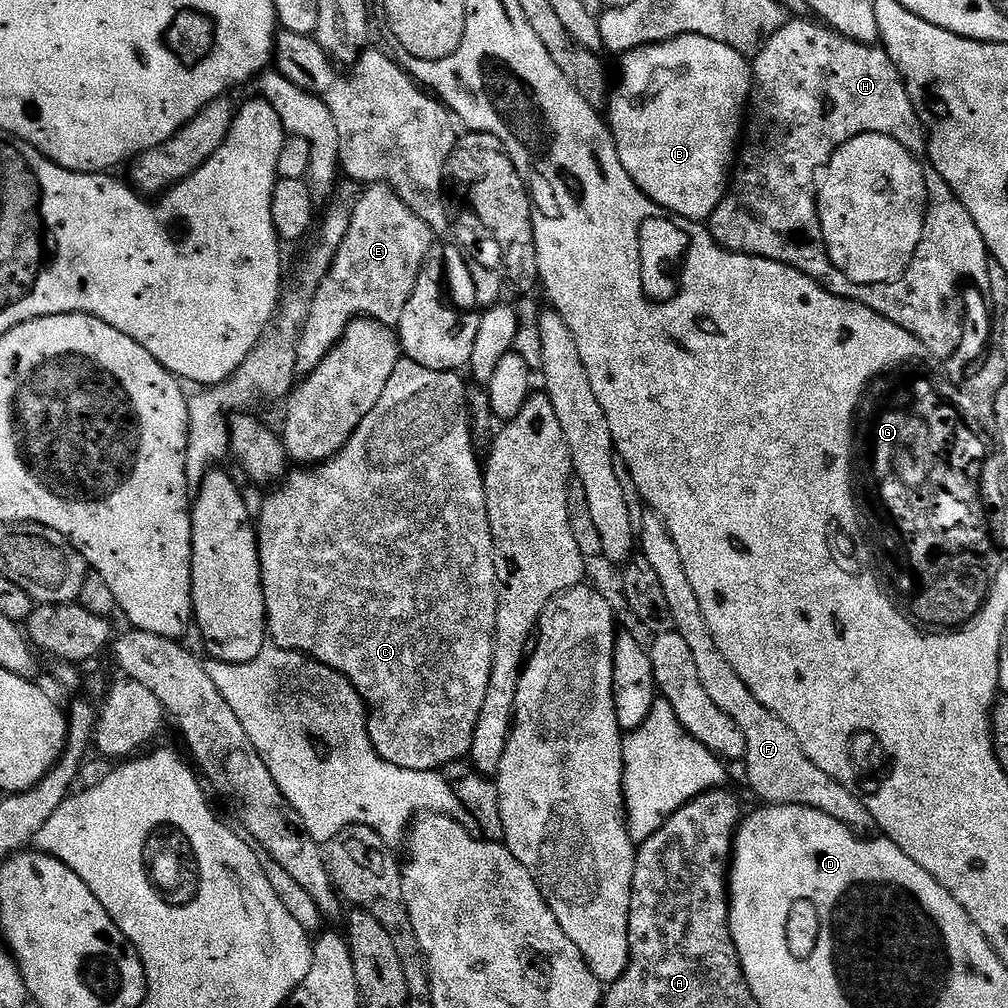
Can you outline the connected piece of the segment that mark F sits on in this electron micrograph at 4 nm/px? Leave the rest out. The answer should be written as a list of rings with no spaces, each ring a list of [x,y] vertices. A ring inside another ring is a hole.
[[[644,510],[638,516],[638,548],[646,562],[654,566],[658,582],[662,582],[662,594],[666,594],[666,606],[670,606],[673,629],[682,634],[683,641],[694,654],[698,682],[702,682],[707,703],[711,707],[713,704],[718,711],[725,712],[732,719],[731,723],[744,735],[742,761],[744,760],[744,768],[748,771],[749,786],[764,799],[761,801],[765,805],[810,806],[814,810],[822,810],[822,814],[830,814],[830,818],[842,822],[848,828],[860,830],[864,820],[866,824],[863,802],[850,790],[846,790],[846,786],[830,778],[830,774],[818,770],[818,766],[814,766],[810,758],[806,758],[791,730],[773,712],[766,710],[766,706],[762,706],[758,698],[750,694],[742,678],[734,674],[730,662],[726,662],[726,658],[722,658],[722,654],[714,646],[714,638],[696,605],[694,590],[690,590],[690,582],[681,566],[672,536],[668,533],[665,521],[651,510]]]

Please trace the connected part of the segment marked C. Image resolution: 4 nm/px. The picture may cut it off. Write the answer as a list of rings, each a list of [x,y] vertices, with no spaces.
[[[407,358],[401,359],[396,365],[390,378],[386,382],[386,388],[382,390],[382,396],[362,418],[362,422],[352,431],[352,436],[335,452],[325,460],[323,464],[315,466],[304,466],[300,472],[289,471],[285,475],[279,486],[273,487],[272,492],[264,500],[264,505],[260,508],[260,520],[258,516],[258,543],[260,546],[260,569],[262,570],[262,582],[264,583],[264,601],[266,602],[266,632],[271,643],[278,648],[288,648],[291,652],[303,652],[305,656],[311,656],[320,664],[325,664],[333,668],[335,672],[340,672],[356,688],[356,693],[364,700],[367,708],[366,725],[368,727],[368,738],[376,753],[386,762],[394,766],[402,766],[406,770],[422,770],[431,772],[433,770],[444,770],[447,764],[452,764],[455,760],[460,760],[469,755],[472,745],[473,728],[477,722],[477,716],[482,708],[482,702],[486,700],[486,690],[489,686],[489,676],[492,673],[492,646],[494,643],[494,633],[496,630],[496,573],[492,567],[492,531],[488,525],[488,508],[486,506],[486,494],[484,493],[484,477],[482,475],[482,464],[476,461],[476,452],[472,449],[472,436],[468,433],[470,416],[466,411],[466,384],[459,380],[456,372],[439,372],[418,366]]]

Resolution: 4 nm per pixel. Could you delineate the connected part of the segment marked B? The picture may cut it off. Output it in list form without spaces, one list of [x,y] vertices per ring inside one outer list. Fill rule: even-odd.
[[[675,36],[673,40],[664,40],[660,44],[644,44],[632,52],[625,52],[621,60],[624,61],[620,64],[620,81],[617,84],[615,81],[606,101],[606,124],[610,129],[611,142],[615,145],[616,154],[626,174],[648,199],[654,201],[657,206],[673,217],[684,222],[707,221],[722,202],[730,183],[730,169],[734,164],[734,153],[737,151],[738,141],[742,136],[742,121],[745,119],[752,95],[752,65],[749,57],[731,48],[730,45],[724,43],[723,39],[715,40],[705,36]]]

